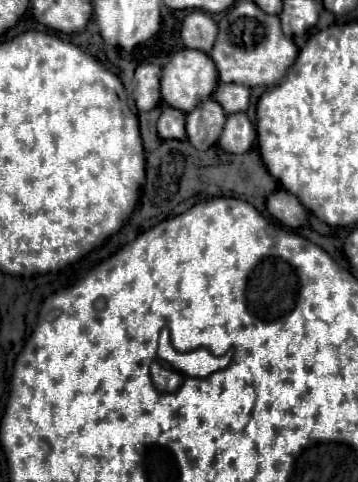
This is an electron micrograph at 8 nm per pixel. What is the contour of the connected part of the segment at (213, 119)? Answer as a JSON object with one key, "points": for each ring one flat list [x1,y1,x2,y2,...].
{"points":[[205,100,187,114,187,138,197,150,207,150,217,144,219,134,223,130,227,114,215,100]]}

